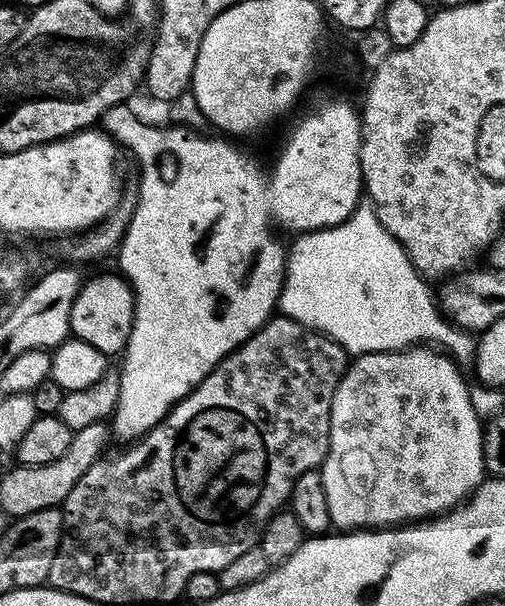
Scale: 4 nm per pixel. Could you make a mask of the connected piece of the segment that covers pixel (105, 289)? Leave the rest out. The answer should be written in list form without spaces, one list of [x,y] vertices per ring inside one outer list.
[[[111,271],[92,278],[84,285],[75,292],[70,303],[69,332],[84,343],[92,343],[96,351],[107,355],[121,354],[128,343],[134,322],[134,293],[130,290],[130,284],[125,277]]]

